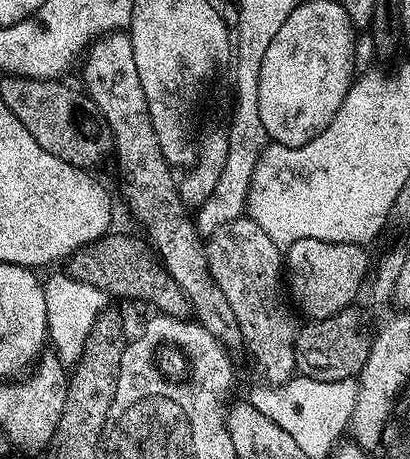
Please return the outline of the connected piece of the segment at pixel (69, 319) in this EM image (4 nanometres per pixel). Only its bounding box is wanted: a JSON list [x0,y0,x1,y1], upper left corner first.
[43,271,109,367]

